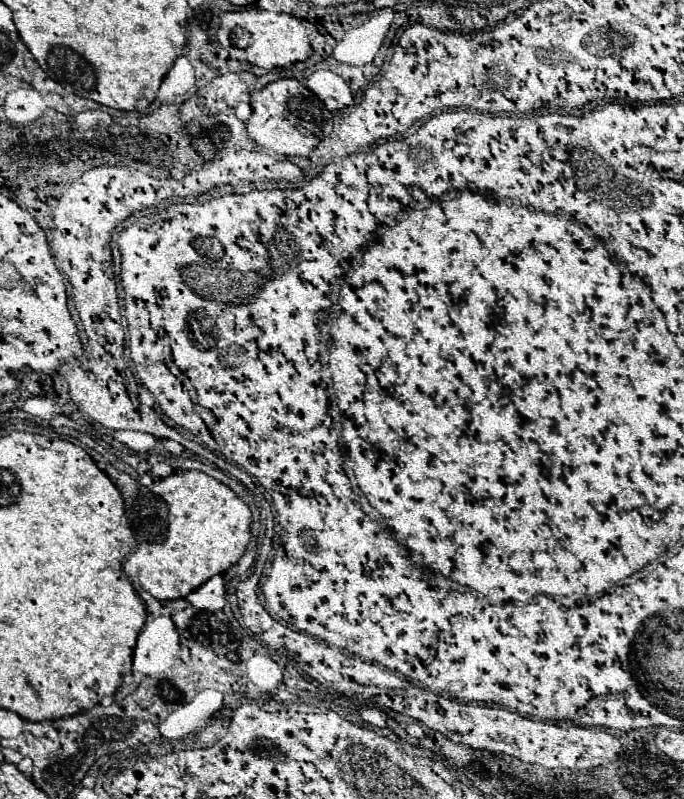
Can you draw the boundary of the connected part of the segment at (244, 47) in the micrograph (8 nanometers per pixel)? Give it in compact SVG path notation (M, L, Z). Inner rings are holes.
M264 8L224 12L220 16L218 44L228 52L230 58L248 62L258 68L288 66L292 62L302 62L310 57L310 39L302 26L302 20L286 12L274 12Z

